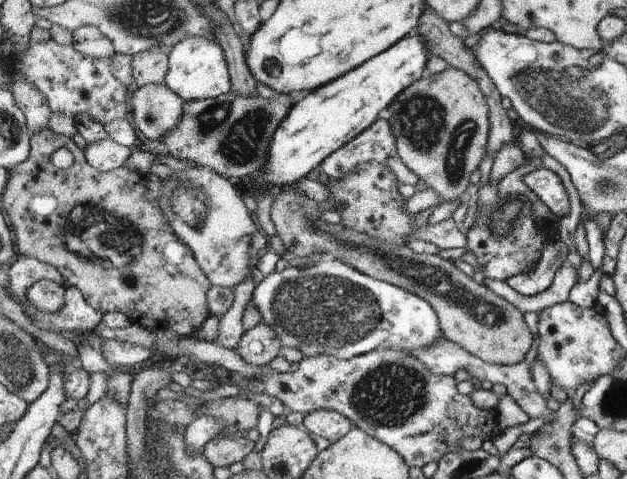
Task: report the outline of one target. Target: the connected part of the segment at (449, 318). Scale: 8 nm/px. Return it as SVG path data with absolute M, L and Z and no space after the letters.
M281 188L271 206L271 220L278 229L285 250L298 258L320 253L342 260L363 274L419 295L437 312L442 335L485 363L509 366L525 358L533 344L533 336L523 320L523 314L513 304L503 300L484 283L477 284L472 277L455 267L453 260L415 253L407 246L371 238L365 233L349 230L343 224L327 223L321 218L324 210L319 206L319 202L299 190L291 194L288 188Z

